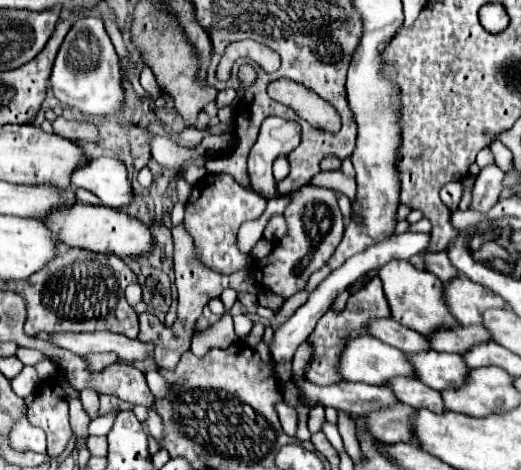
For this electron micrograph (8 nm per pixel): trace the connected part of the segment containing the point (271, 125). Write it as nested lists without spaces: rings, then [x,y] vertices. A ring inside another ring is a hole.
[[[270,116],[262,122],[258,139],[252,145],[250,155],[248,155],[250,183],[258,195],[264,195],[266,199],[274,199],[280,195],[280,193],[276,193],[276,181],[274,181],[272,170],[273,163],[278,156],[287,156],[298,145],[300,145],[300,125],[296,121],[286,121],[286,119],[277,116]]]

